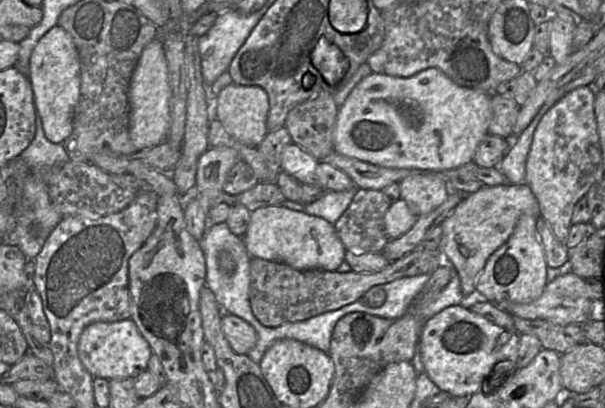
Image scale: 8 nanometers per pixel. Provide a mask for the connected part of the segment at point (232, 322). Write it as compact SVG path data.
M229 313L222 314L221 329L234 353L248 355L257 342L255 329L243 319Z

